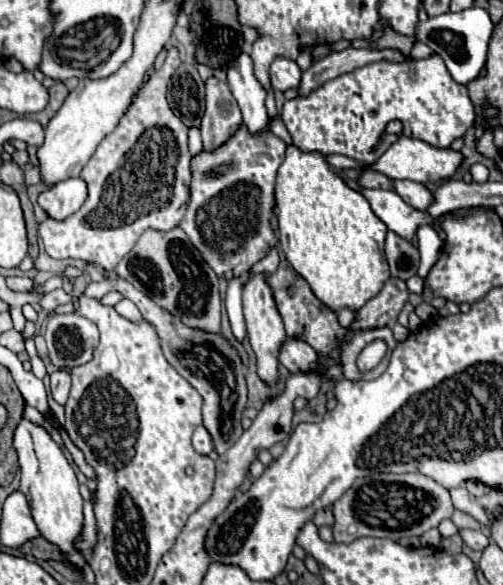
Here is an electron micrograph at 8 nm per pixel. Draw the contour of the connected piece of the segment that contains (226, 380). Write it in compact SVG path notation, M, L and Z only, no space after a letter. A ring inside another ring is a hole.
M123 278L91 282L87 286L85 294L91 298L103 298L111 290L119 290L123 296L127 296L131 302L135 302L137 308L141 310L143 318L157 330L157 336L161 340L161 350L163 350L167 362L203 398L203 426L209 430L209 434L215 442L215 452L223 454L225 450L229 450L243 434L241 418L243 418L243 404L247 400L247 382L245 382L245 374L243 374L243 362L241 362L241 356L235 350L235 346L221 334L185 326L177 316L169 314L169 310L161 310L161 306L157 306L157 302L153 302L147 294L141 294L141 290L137 290Z

